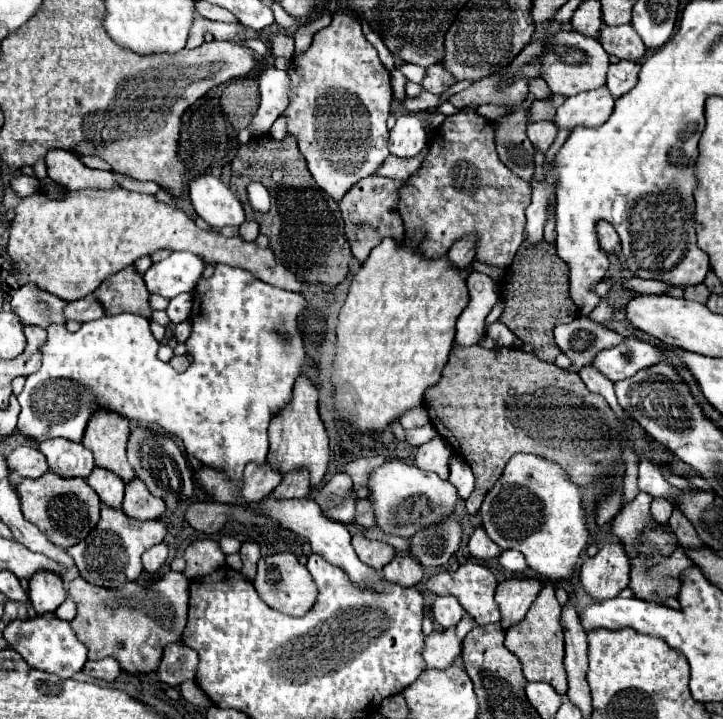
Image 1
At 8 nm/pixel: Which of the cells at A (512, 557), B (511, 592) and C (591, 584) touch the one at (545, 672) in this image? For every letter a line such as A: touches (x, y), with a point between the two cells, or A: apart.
A: apart
B: touches (527, 609)
C: apart

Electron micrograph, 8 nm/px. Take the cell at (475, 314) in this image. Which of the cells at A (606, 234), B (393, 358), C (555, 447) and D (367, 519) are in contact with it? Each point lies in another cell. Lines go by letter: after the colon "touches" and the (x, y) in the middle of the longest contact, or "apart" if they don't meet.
A: apart
B: touches (463, 309)
C: touches (465, 346)
D: apart

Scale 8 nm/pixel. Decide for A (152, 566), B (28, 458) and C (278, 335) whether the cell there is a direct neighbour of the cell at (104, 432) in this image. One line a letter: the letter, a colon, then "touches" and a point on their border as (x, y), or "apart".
A: apart
B: apart
C: touches (105, 410)

